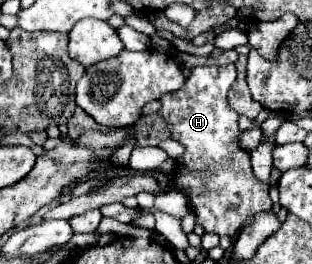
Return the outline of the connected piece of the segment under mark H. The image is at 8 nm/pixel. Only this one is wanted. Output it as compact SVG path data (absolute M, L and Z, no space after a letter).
M235 64L197 66L191 70L183 88L161 96L161 110L173 140L183 144L185 152L177 158L175 186L187 192L195 222L219 236L237 236L241 226L259 212L271 210L269 184L257 180L251 170L251 154L239 146L237 112L229 108L227 92L237 78Z

